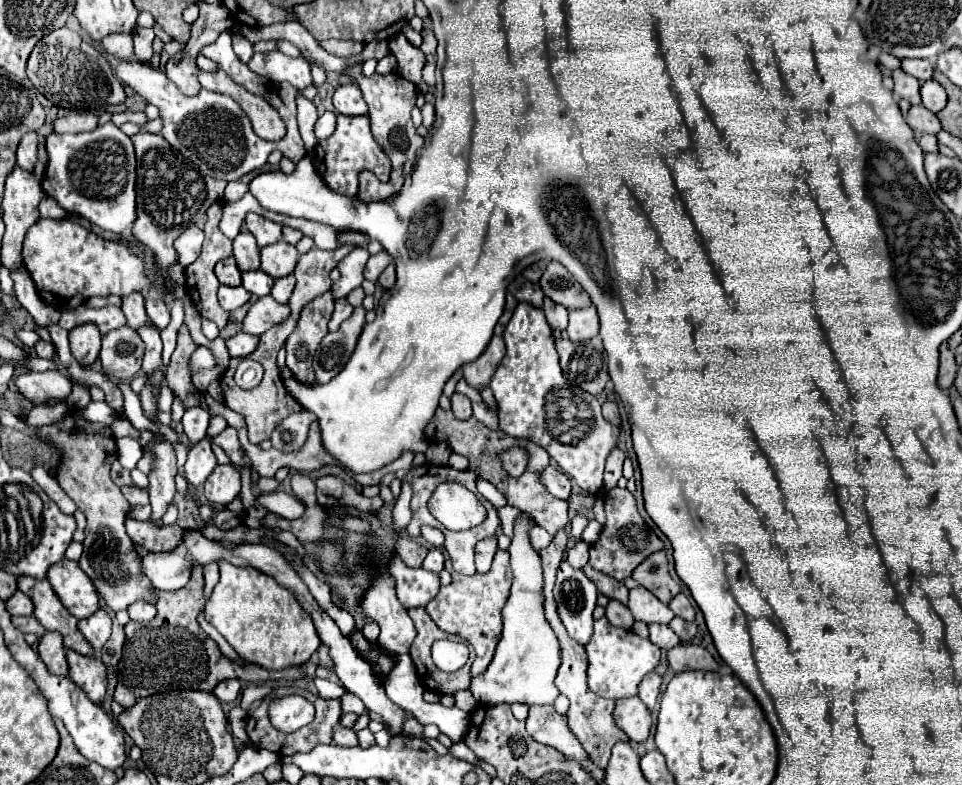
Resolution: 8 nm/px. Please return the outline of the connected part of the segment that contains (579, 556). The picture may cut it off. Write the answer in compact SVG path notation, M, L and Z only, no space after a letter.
M578 540L566 552L566 562L572 564L572 568L584 568L588 564L588 550L590 550L590 544L586 544L584 540Z

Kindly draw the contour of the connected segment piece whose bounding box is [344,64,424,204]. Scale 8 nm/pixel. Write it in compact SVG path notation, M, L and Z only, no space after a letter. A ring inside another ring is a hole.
M354 64L354 66L346 68L344 74L348 74L360 86L360 90L364 94L364 100L370 108L370 122L372 122L374 140L382 146L382 150L386 154L390 154L392 174L390 174L388 182L380 182L372 172L362 172L360 174L358 198L366 204L380 202L380 200L386 200L386 198L394 196L402 188L404 178L412 170L416 150L424 144L424 138L416 132L416 128L412 124L412 118L410 118L410 112L416 106L416 86L408 80L402 80L402 76L398 76L398 72L390 72L390 74L384 74L384 76L374 72L372 76L364 76L362 64Z

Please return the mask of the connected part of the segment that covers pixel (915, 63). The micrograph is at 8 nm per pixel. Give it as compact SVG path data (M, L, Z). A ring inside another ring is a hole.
M904 58L902 60L902 70L914 78L918 78L920 82L924 80L930 80L932 78L932 64L928 60L910 60L910 58Z

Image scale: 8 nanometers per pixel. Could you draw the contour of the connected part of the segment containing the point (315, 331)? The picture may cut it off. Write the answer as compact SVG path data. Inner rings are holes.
M324 292L310 300L300 312L296 330L288 336L284 348L286 348L286 366L292 370L292 374L298 378L298 382L312 384L314 382L314 370L312 370L312 356L322 342L322 338L328 334L328 320L334 310L334 298L330 292Z

